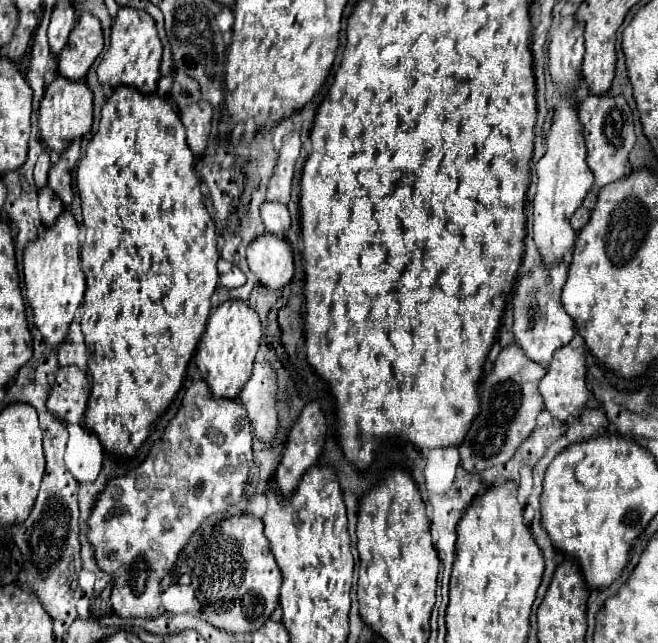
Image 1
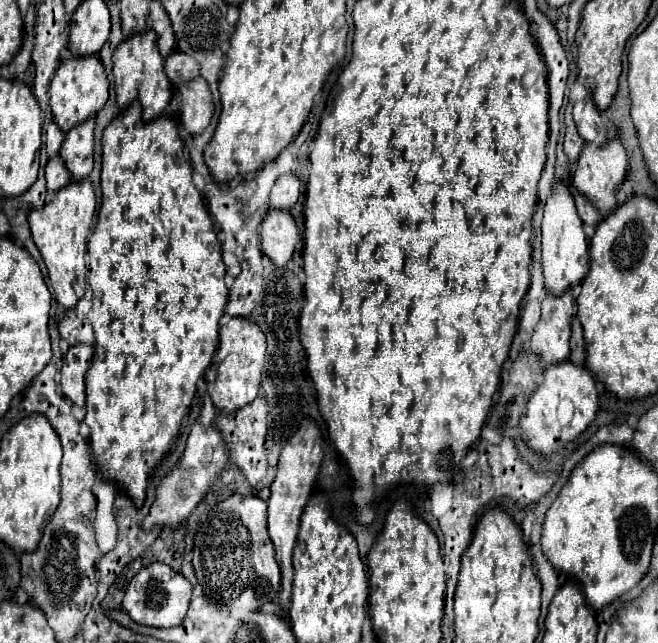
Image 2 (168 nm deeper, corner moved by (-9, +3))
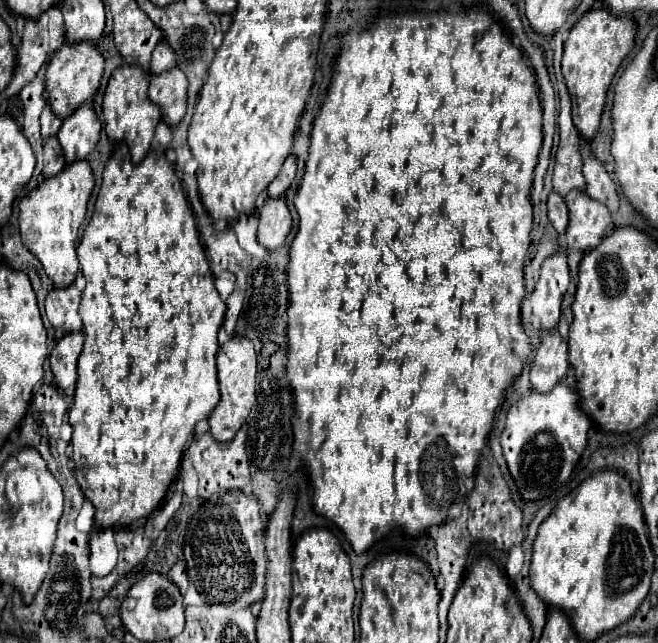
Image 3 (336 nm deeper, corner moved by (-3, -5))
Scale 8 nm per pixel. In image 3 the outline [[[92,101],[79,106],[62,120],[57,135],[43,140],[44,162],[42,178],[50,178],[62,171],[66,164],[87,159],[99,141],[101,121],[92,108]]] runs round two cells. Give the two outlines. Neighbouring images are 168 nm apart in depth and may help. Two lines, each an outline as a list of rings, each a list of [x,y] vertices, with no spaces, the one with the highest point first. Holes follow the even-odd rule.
[[[92,101],[79,106],[62,120],[57,138],[63,151],[66,164],[87,159],[99,141],[101,121],[92,108]]]
[[[51,135],[43,140],[44,162],[42,178],[50,178],[57,175],[66,166],[66,158],[63,158],[63,151],[59,146],[57,135]]]

